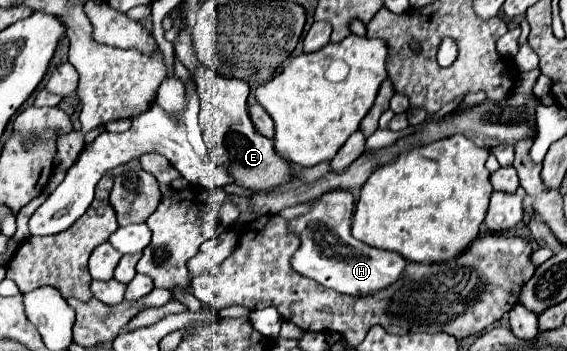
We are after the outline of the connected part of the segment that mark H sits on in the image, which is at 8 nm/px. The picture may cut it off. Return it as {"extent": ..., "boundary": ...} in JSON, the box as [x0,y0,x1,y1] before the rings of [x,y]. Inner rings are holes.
{"extent":[291,190,407,296],"boundary":[[[333,190],[317,198],[311,212],[305,216],[291,220],[291,232],[299,234],[301,246],[291,258],[291,266],[295,272],[315,278],[319,284],[333,288],[343,294],[353,296],[365,296],[375,294],[379,290],[389,288],[393,282],[397,282],[405,268],[407,260],[389,250],[371,250],[371,246],[359,242],[351,234],[351,214],[353,214],[353,196],[347,190]]]}

